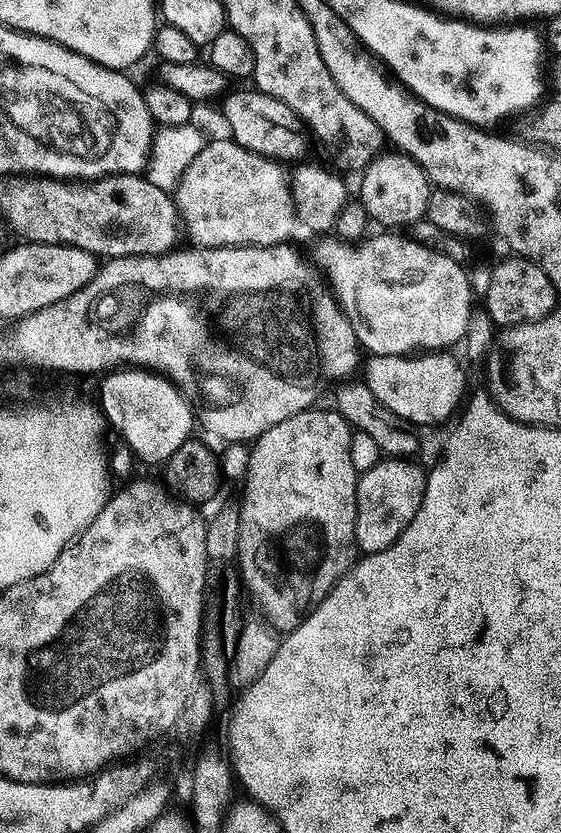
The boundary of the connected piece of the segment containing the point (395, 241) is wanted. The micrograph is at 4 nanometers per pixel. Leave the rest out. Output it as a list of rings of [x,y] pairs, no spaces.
[[[384,235],[388,236],[365,239],[359,246],[332,238],[324,248],[324,260],[332,271],[330,286],[348,321],[354,326],[357,345],[372,356],[424,354],[429,350],[451,349],[451,344],[459,345],[465,339],[467,323],[474,309],[472,284],[464,273],[465,265],[407,235]]]

